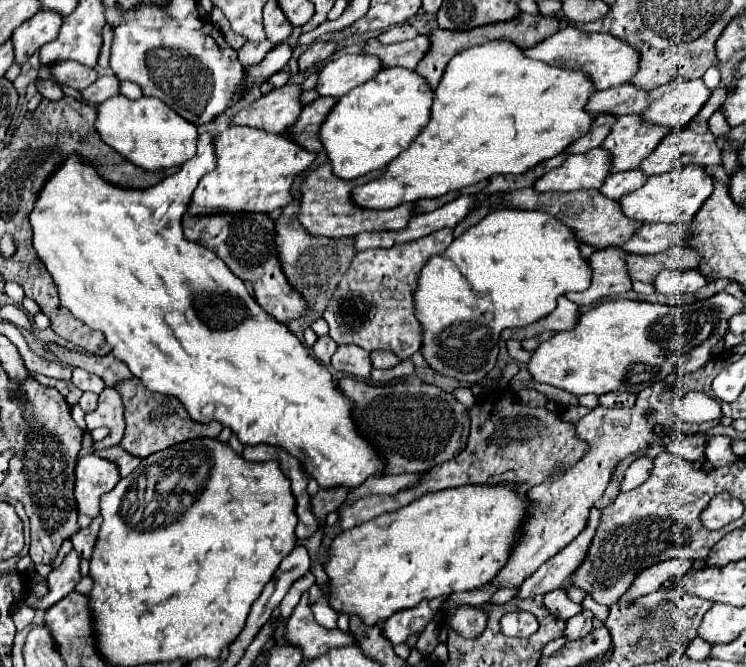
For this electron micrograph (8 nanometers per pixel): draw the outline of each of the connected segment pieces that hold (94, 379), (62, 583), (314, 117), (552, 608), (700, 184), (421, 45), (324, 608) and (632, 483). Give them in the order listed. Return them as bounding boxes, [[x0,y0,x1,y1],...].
[[71,368,105,394],[23,552,81,610],[287,98,337,156],[543,588,581,620],[619,166,713,226],[363,36,429,70],[311,600,337,628],[621,458,653,492]]

